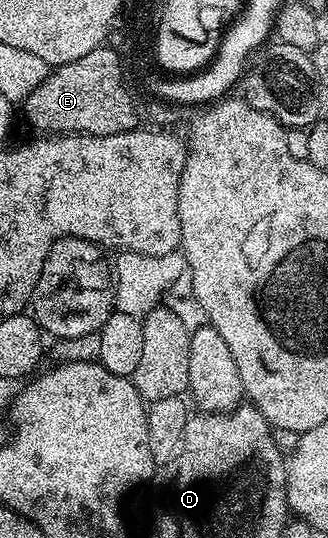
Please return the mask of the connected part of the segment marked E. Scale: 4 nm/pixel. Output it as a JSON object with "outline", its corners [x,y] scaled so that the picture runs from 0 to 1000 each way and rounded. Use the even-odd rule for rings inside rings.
{"outline":[[[345,87],[265,95],[265,102],[216,110],[216,117],[177,121],[82,177],[70,190],[79,234],[98,242],[113,232],[140,238],[198,234],[220,240],[271,240],[332,247],[405,230],[405,204],[369,165],[357,143],[360,106]]]}

